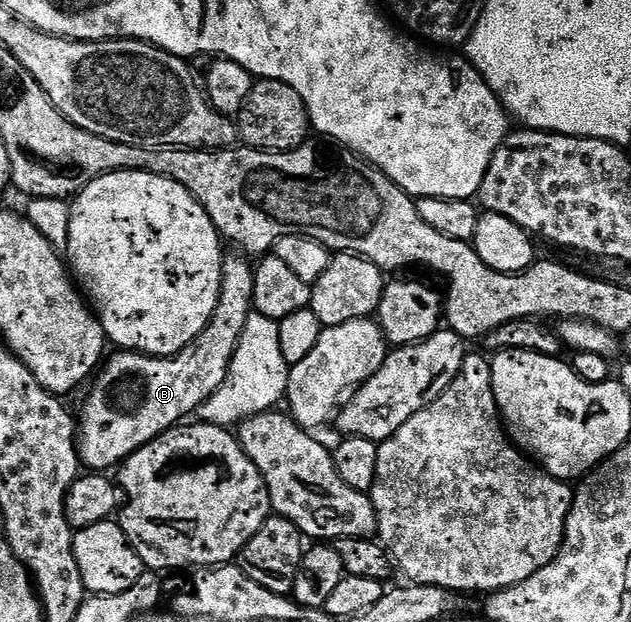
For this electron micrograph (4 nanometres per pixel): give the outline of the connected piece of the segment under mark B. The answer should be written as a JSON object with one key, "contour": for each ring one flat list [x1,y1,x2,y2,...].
{"contour":[[229,253,222,268,218,308,214,308,210,324,189,346,174,358,116,352,103,363,91,383,92,395,85,400,80,418,78,414,80,460,89,471,108,472,111,466,112,469,119,467,135,450,183,423,187,414,195,415,200,405,222,388,222,380,226,380,230,360,240,343,242,328,246,328,246,320,254,313,253,296,253,263,239,253]]}

